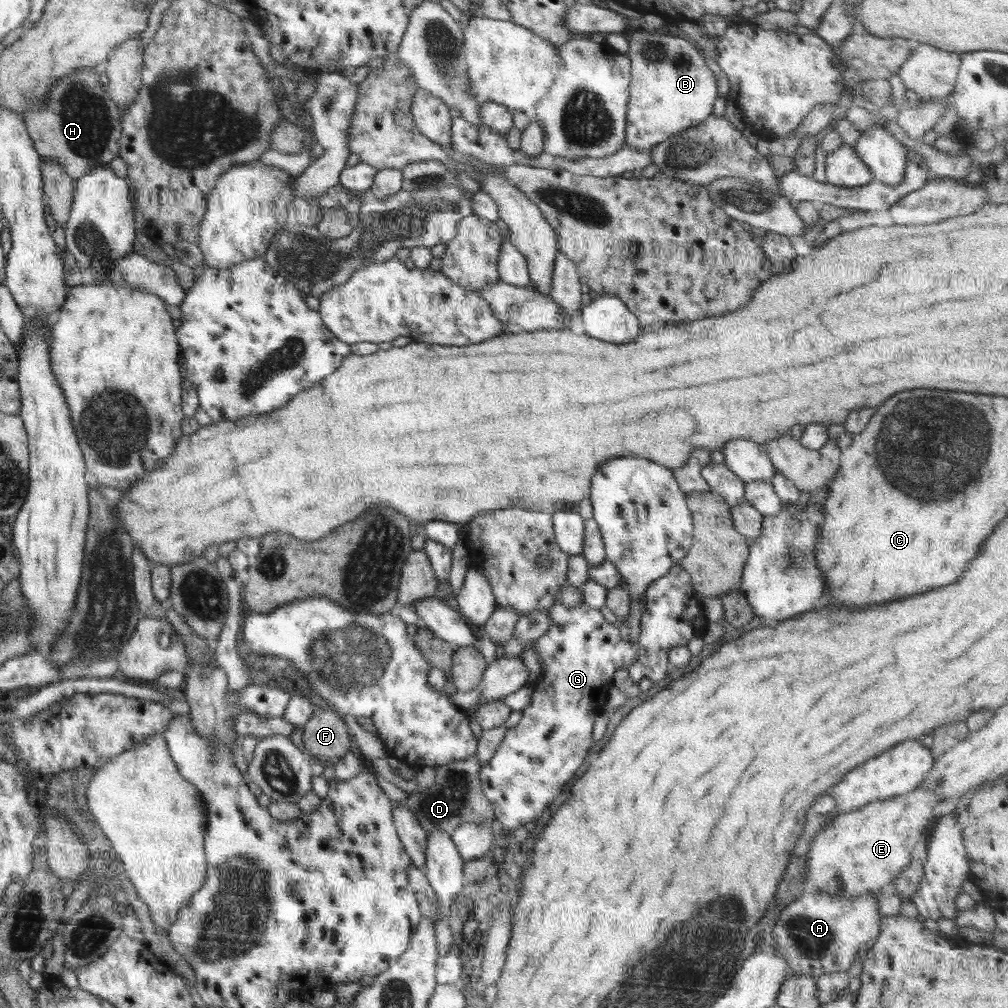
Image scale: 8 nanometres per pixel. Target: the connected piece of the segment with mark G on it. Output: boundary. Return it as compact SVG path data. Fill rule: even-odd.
M559 598L555 599L553 605L544 612L549 614L551 618L551 624L549 625L549 631L534 640L536 643L536 652L538 652L538 660L542 665L541 671L541 683L536 682L532 685L533 693L530 699L530 705L522 711L523 717L518 721L518 724L514 728L508 729L505 734L504 740L500 743L498 750L496 750L494 756L488 761L487 765L481 765L479 772L479 777L481 780L481 787L486 798L491 802L493 806L493 811L495 812L496 818L502 823L503 830L508 833L511 838L513 838L513 830L522 826L527 822L536 820L541 816L542 813L546 813L546 808L548 805L552 804L554 797L558 796L558 793L562 790L562 787L566 784L571 783L571 778L574 773L579 769L579 766L584 762L586 755L588 754L589 748L594 744L592 738L592 731L595 721L595 716L598 713L602 713L603 708L606 703L606 698L608 698L608 690L614 686L614 674L618 669L627 669L631 664L636 662L638 656L638 645L630 641L622 640L620 637L620 631L616 624L610 624L604 615L600 613L599 610L595 608L590 608L584 599L578 606L573 606L568 608L565 604L561 603Z

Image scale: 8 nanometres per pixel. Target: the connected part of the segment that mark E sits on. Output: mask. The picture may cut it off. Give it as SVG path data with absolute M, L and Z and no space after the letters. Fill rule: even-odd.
M918 786L912 792L870 802L857 811L839 813L825 829L822 829L812 839L805 868L806 882L808 881L809 884L814 882L818 888L816 892L827 892L832 896L846 896L849 899L869 892L882 894L883 890L891 887L894 878L910 864L912 848L919 843L922 830L926 832L934 825L936 815L932 815L932 808L941 800L942 798L925 786Z

